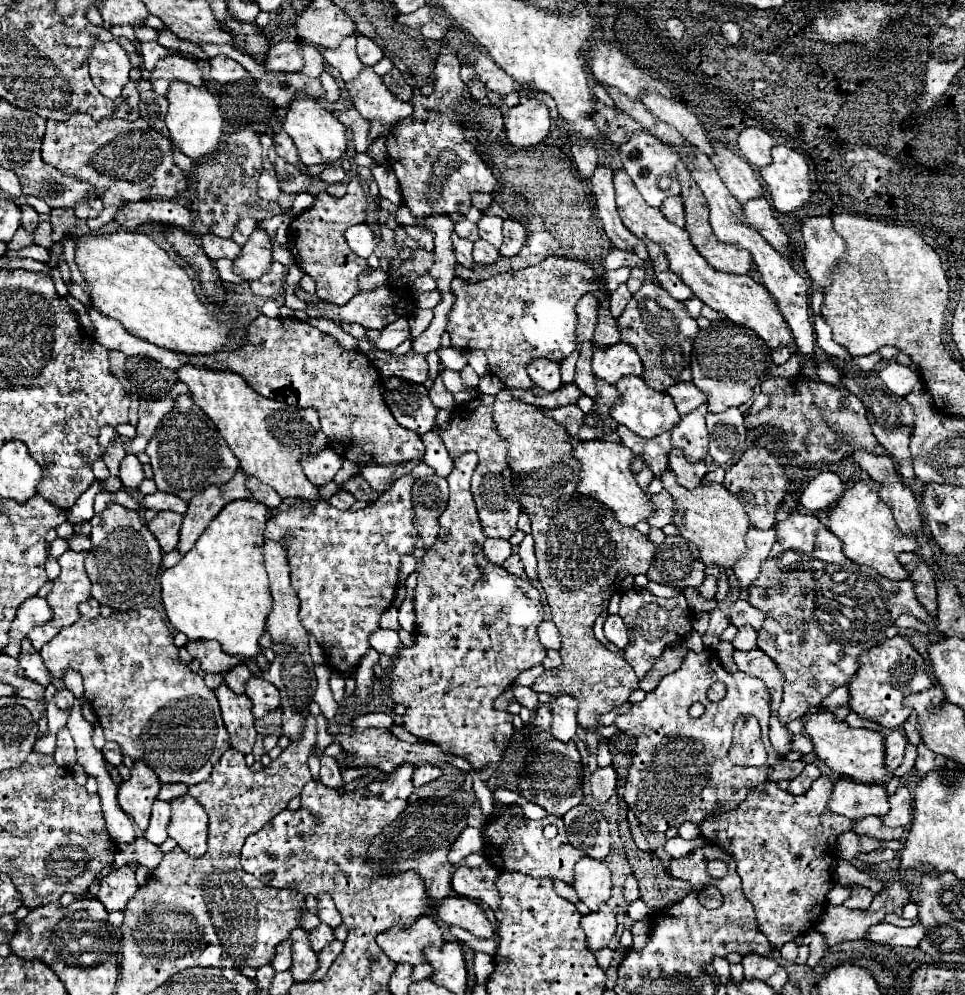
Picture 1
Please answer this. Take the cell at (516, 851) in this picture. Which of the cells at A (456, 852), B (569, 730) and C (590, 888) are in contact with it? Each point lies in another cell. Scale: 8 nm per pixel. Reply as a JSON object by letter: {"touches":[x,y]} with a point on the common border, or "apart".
{"A":{"touches":[483,840]},"B":"apart","C":{"touches":[574,869]}}

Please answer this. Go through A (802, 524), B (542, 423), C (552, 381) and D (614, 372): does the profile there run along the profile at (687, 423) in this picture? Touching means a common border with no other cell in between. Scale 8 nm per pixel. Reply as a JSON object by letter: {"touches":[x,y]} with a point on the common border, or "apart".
{"A":"apart","B":"apart","C":"apart","D":"apart"}

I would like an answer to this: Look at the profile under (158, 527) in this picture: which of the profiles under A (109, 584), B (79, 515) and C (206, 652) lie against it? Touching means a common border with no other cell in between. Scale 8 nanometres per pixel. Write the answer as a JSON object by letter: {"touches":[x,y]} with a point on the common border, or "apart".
{"A":{"touches":[154,536]},"B":"apart","C":"apart"}

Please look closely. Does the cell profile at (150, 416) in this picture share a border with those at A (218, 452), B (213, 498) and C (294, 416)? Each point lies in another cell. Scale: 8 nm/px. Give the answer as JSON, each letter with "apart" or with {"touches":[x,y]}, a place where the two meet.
{"A":{"touches":[163,417]},"B":"apart","C":{"touches":[185,385]}}

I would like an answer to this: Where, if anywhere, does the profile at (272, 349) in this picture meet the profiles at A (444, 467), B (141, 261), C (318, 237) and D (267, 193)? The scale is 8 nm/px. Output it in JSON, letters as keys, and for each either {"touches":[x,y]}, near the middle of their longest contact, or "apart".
{"A":{"touches":[424,447]},"B":{"touches":[146,339]},"C":"apart","D":"apart"}

